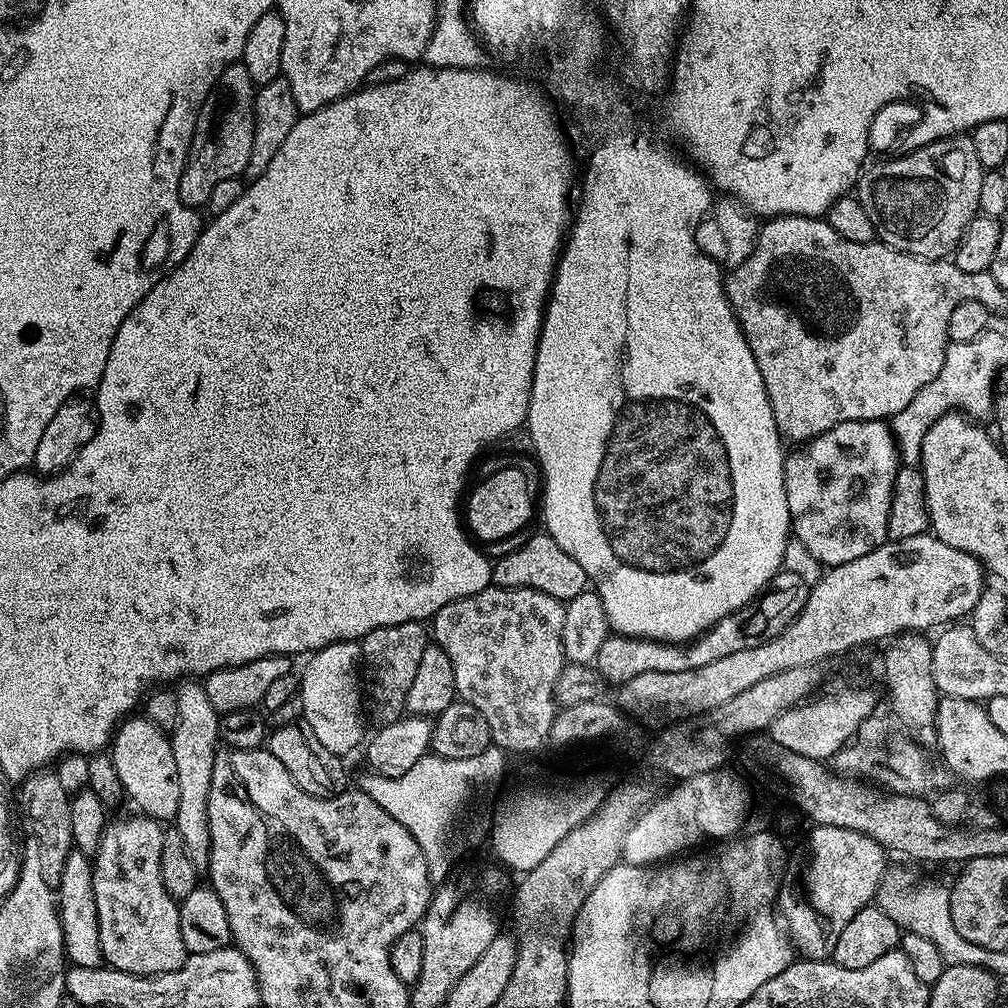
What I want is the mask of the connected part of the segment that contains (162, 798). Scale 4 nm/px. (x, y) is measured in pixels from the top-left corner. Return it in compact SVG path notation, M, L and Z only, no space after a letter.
M133 715L116 729L110 741L110 755L114 770L118 770L118 782L124 787L124 796L136 803L135 811L152 820L175 821L178 814L178 773L169 733L145 720L143 715Z

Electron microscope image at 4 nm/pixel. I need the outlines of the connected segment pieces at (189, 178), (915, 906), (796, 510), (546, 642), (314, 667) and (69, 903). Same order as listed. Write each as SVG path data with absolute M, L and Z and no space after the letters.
M237 62L220 75L212 88L212 95L204 101L196 130L191 135L192 149L188 152L180 179L180 201L189 208L203 209L216 183L225 178L244 176L250 162L250 149L254 147L257 87L244 63Z
M893 867L884 877L884 883L880 885L878 893L878 906L904 932L919 934L922 938L927 938L938 952L942 954L945 965L957 964L958 966L978 966L985 968L990 973L997 971L1002 960L1001 953L994 950L986 950L986 946L978 946L974 942L966 942L962 934L958 934L957 927L954 926L954 914L950 912L951 891L934 881L928 880L925 884L912 884L912 876L904 868Z
M883 420L842 422L797 448L800 448L797 452L789 451L784 458L786 502L795 539L800 540L814 558L818 558L821 566L854 562L854 558L862 558L862 554L877 544L885 543L892 487L898 467L898 449L891 427Z
M489 586L442 606L430 621L431 639L446 650L446 658L454 666L457 697L486 718L492 744L501 750L532 750L549 739L558 711L554 682L566 663L562 646L564 606L565 601L542 594L542 590Z
M351 640L328 644L307 657L308 665L298 676L298 694L302 698L303 723L314 730L318 742L335 756L352 752L365 739L362 719L362 684L358 679L360 645Z
M71 851L64 859L62 874L54 888L56 911L60 914L62 942L67 963L73 968L92 966L99 968L104 964L102 942L98 938L98 902L94 902L93 861L78 851Z

